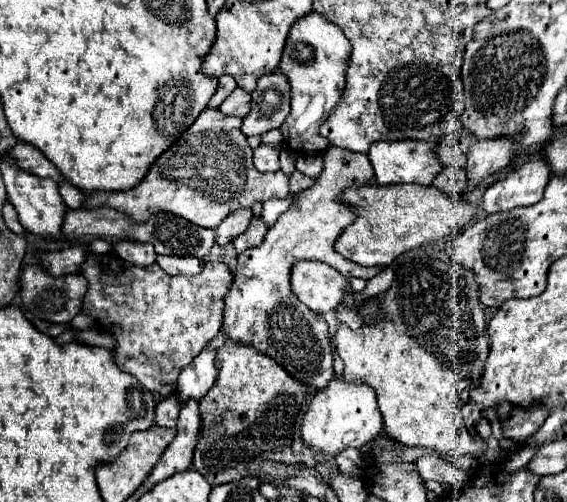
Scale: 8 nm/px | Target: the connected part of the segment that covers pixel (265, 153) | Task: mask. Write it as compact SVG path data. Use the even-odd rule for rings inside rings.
M260 143L254 149L254 167L262 173L268 171L278 171L280 169L280 161L278 161L278 149L266 143Z

